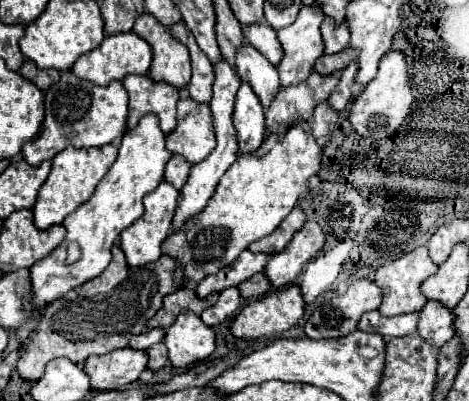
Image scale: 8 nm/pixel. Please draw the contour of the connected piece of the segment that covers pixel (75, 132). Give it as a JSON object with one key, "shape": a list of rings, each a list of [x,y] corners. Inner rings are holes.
{"shape":[[[63,71],[59,83],[55,83],[51,91],[45,91],[45,119],[41,131],[33,141],[23,145],[21,157],[37,167],[47,159],[51,161],[67,145],[89,149],[119,141],[125,133],[127,111],[127,91],[123,91],[119,81],[113,81],[107,87],[95,87],[93,83],[75,77],[71,71]]]}

